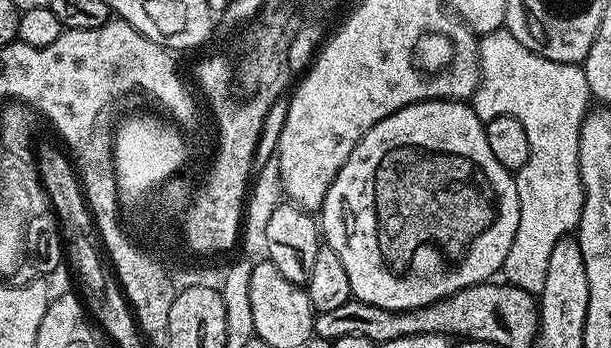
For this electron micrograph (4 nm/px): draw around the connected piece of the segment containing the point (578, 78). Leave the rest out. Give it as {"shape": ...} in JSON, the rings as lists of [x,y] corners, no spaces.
{"shape":[[[505,27],[494,30],[493,32],[483,33],[479,37],[480,45],[480,85],[476,87],[475,92],[470,97],[470,106],[476,112],[479,120],[490,121],[499,116],[509,116],[510,118],[518,118],[518,122],[522,122],[522,130],[526,130],[526,139],[530,141],[530,158],[526,158],[526,166],[522,166],[520,171],[515,173],[514,179],[516,189],[518,190],[518,230],[514,234],[514,242],[507,248],[504,254],[504,266],[502,276],[509,284],[513,284],[515,288],[521,288],[527,292],[538,294],[542,290],[542,286],[546,286],[546,262],[550,262],[550,250],[554,250],[554,246],[559,240],[565,239],[569,234],[575,233],[580,227],[580,215],[582,214],[582,206],[584,205],[584,187],[582,186],[582,178],[580,177],[580,163],[578,162],[578,142],[580,141],[580,127],[585,116],[590,111],[590,93],[588,83],[586,82],[586,74],[580,64],[563,64],[562,62],[554,62],[550,58],[542,58],[538,54],[534,54],[534,50],[526,50],[526,46],[522,46],[522,42],[518,42],[518,38],[514,38],[514,34],[510,34]]]}

